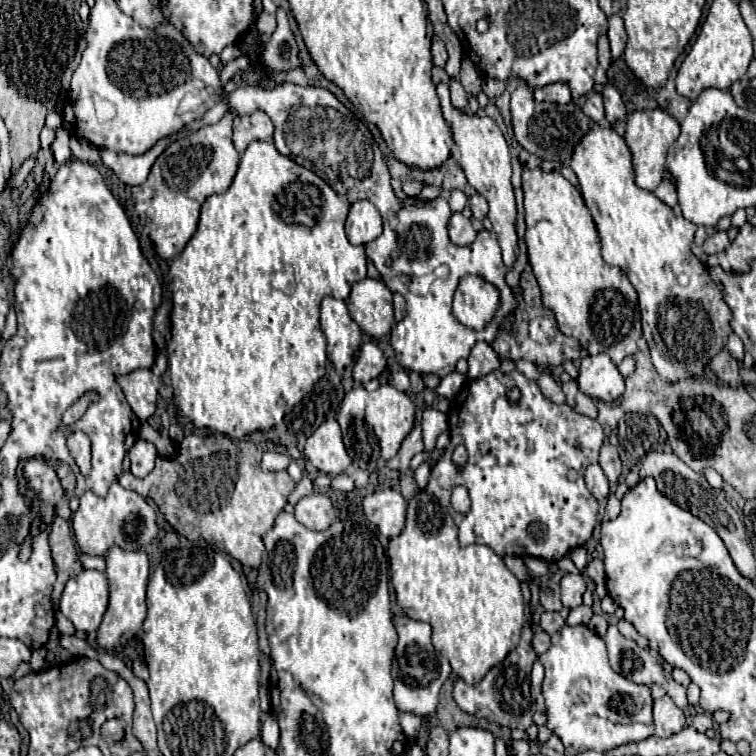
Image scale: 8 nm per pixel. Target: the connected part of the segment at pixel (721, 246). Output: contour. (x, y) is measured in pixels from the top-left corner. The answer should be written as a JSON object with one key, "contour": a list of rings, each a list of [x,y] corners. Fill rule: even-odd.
{"contour":[[[719,232],[719,234],[715,234],[715,236],[709,236],[709,238],[703,242],[705,254],[717,254],[717,252],[725,250],[727,246],[729,246],[727,232]]]}

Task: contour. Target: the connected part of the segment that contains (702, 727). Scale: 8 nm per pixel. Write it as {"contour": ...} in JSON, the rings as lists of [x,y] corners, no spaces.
{"contour":[[[697,714],[693,718],[693,724],[691,724],[697,732],[707,732],[711,726],[713,726],[713,718],[709,714]]]}

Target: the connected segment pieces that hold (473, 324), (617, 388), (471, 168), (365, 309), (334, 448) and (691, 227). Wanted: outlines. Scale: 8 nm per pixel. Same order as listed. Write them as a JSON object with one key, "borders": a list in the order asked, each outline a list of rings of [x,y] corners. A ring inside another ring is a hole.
{"borders":[[[[465,276],[455,290],[453,316],[465,326],[481,330],[491,320],[497,306],[499,294],[489,282],[479,276]]],[[[609,354],[583,358],[577,384],[587,396],[603,402],[613,402],[625,392],[625,378],[621,376],[617,364],[609,358]]],[[[445,82],[437,84],[437,94],[441,98],[441,108],[443,116],[449,122],[453,130],[453,140],[459,146],[459,164],[467,176],[467,182],[489,202],[489,220],[493,224],[493,232],[497,234],[501,252],[503,252],[503,262],[507,268],[513,266],[515,256],[517,256],[517,234],[515,234],[515,196],[513,196],[513,186],[511,186],[511,154],[509,146],[493,118],[481,118],[477,114],[465,112],[465,118],[457,118],[459,110],[451,104],[449,98],[449,86]]],[[[365,278],[353,284],[349,312],[369,338],[381,338],[389,334],[395,324],[393,294],[381,280]]],[[[335,418],[325,420],[305,442],[307,460],[325,474],[341,474],[349,466],[349,456],[341,440],[341,428]]],[[[591,124],[589,132],[585,132],[579,144],[573,148],[569,166],[579,178],[579,188],[581,188],[585,206],[589,208],[593,222],[597,226],[603,260],[611,266],[619,266],[629,276],[631,284],[635,286],[639,294],[643,336],[649,344],[651,360],[659,376],[663,380],[701,376],[709,362],[709,356],[721,350],[721,328],[723,328],[723,346],[727,342],[731,328],[729,328],[729,308],[725,308],[725,302],[721,300],[721,286],[713,284],[707,266],[701,264],[691,254],[691,242],[693,242],[697,226],[683,219],[683,216],[675,216],[665,202],[661,202],[651,192],[635,184],[631,152],[625,140],[611,126]],[[673,302],[675,302],[675,322],[661,322],[667,310],[673,308]]]]}

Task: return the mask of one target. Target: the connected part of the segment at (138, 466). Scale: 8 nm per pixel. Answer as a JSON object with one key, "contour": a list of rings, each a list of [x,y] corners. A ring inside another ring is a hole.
{"contour":[[[137,440],[129,450],[129,458],[131,458],[131,472],[135,476],[147,476],[153,470],[157,448],[147,440]]]}

